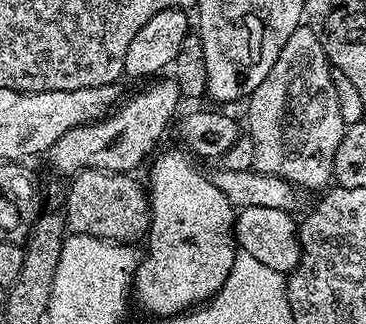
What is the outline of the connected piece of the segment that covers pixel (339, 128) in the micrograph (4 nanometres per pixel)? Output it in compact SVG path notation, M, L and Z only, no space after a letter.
M302 24L298 26L295 32L291 32L287 44L283 44L283 48L279 52L279 60L275 60L271 72L267 72L267 80L263 80L263 84L259 84L259 88L255 88L255 92L250 94L247 99L247 105L249 105L249 126L247 122L247 134L248 137L253 139L253 147L255 148L255 160L253 164L259 172L285 178L288 182L294 184L302 184L301 182L307 181L308 178L332 179L333 165L335 164L335 148L339 148L339 140L343 140L346 124L343 116L339 116L339 100L335 96L335 84L331 84L330 69L329 59L325 57L325 53L315 36L315 32L310 30L308 25Z

